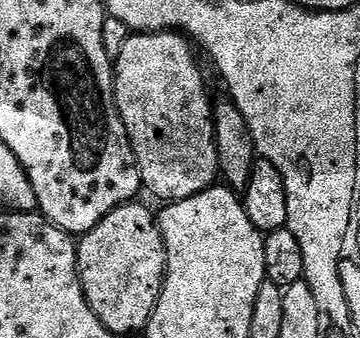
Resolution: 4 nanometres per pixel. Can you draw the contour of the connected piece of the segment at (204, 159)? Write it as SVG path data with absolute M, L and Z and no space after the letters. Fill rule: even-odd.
M174 30L130 34L127 37L114 60L114 97L130 145L136 154L143 189L159 196L162 202L173 202L192 198L215 187L220 177L214 137L214 104L206 89L206 80L202 77L202 68L194 57L195 45Z

